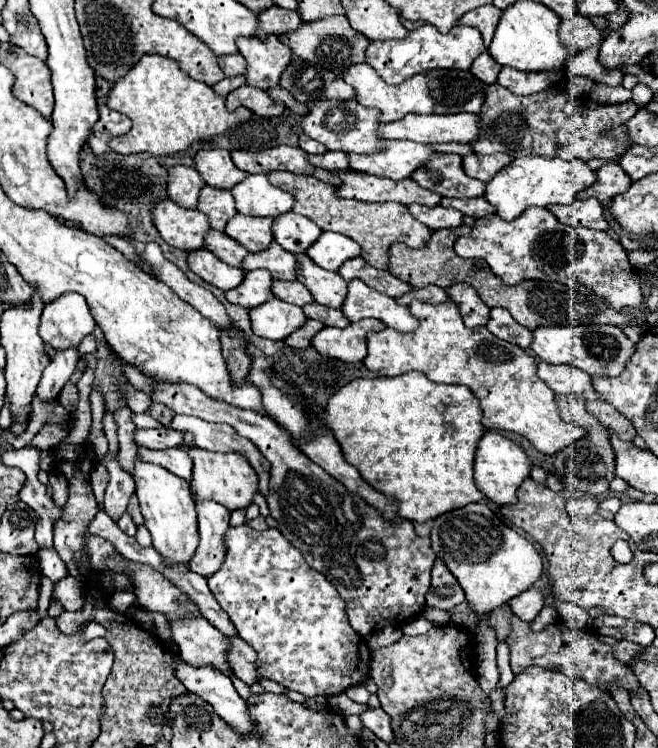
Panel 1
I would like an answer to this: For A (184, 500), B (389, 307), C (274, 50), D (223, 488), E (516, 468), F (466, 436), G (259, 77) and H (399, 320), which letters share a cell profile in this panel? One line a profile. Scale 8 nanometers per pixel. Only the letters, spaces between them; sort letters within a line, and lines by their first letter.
A
B H
C G
D
E
F

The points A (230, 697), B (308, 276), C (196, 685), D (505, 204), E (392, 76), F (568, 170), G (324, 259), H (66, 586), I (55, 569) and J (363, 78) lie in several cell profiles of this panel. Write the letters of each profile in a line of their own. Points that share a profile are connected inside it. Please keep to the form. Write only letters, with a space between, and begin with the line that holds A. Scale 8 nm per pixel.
A C
B
D F
E
G
H
I
J

